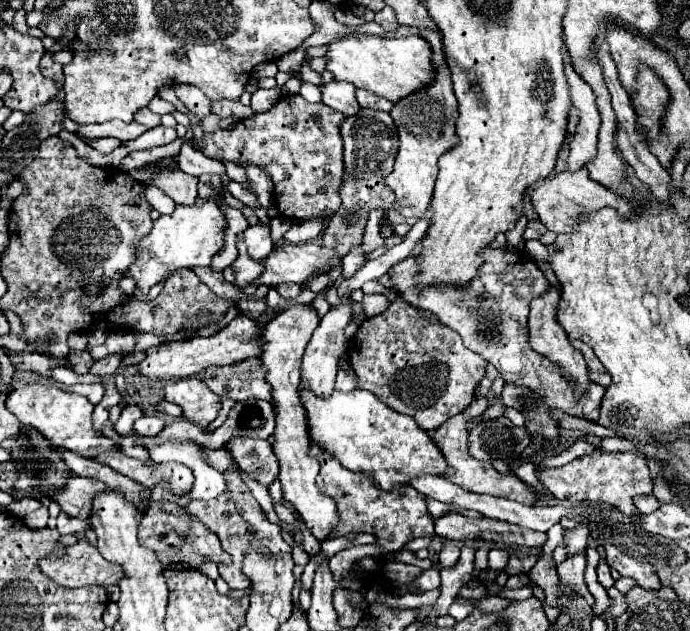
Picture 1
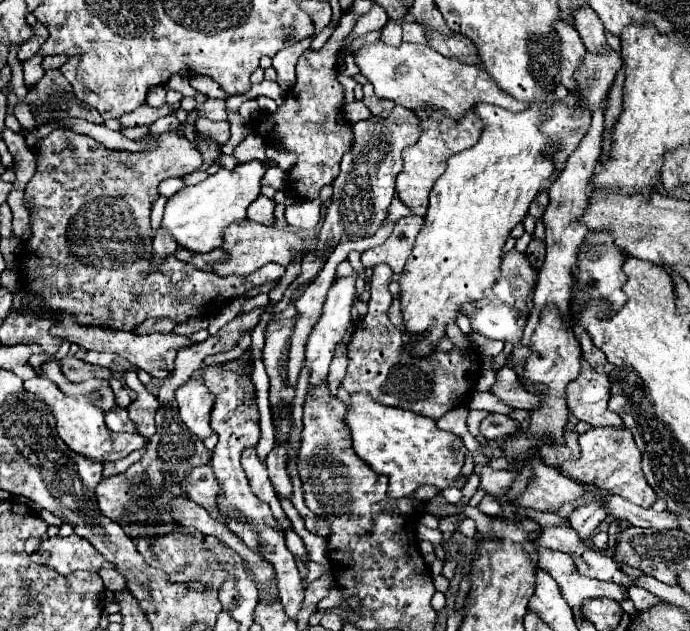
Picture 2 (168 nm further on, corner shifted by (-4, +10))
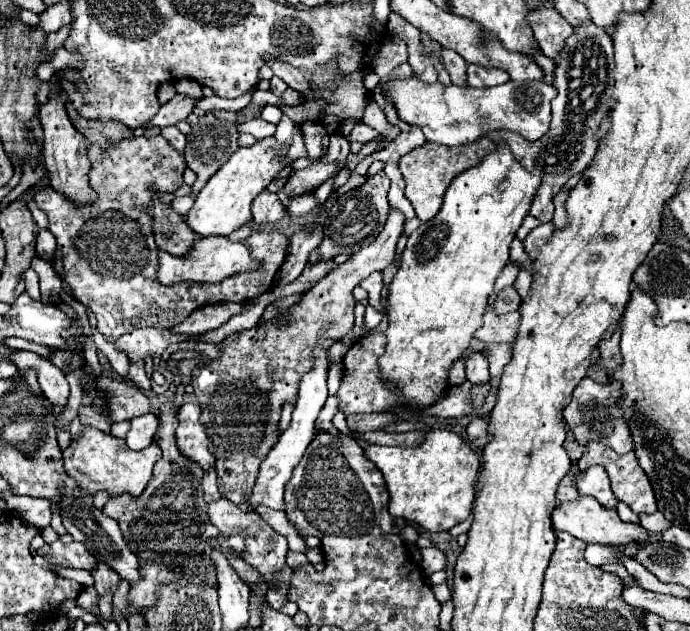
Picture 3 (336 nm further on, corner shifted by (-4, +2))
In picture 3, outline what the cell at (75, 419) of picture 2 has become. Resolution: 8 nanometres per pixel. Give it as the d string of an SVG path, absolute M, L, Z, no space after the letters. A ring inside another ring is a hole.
M82 428L82 438L72 442L64 452L64 468L70 478L76 480L80 490L86 494L96 494L104 490L108 496L130 494L138 498L152 478L154 464L162 458L162 450L156 444L146 446L144 450L130 450L128 444L112 434L100 432L96 428Z

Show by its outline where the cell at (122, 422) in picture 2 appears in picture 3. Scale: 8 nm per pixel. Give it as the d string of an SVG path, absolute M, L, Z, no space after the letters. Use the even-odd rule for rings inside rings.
M80 406L78 416L80 416L82 426L92 426L92 428L98 428L98 430L102 430L102 432L110 432L112 422L110 422L106 416L98 414L92 406Z

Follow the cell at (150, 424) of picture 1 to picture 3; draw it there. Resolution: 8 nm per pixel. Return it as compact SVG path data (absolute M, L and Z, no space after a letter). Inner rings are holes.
M144 414L140 418L130 420L130 424L132 428L126 436L126 442L130 444L130 448L136 448L136 450L146 448L152 442L152 436L158 428L158 418L154 414Z

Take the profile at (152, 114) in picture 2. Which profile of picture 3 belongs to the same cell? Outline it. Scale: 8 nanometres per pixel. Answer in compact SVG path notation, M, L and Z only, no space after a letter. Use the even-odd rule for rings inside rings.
M176 94L170 102L166 102L164 106L160 106L158 114L152 118L152 122L148 124L148 128L152 128L152 126L158 126L158 128L174 126L176 122L186 120L192 114L192 110L194 110L194 106L196 106L198 100L200 98L190 98L190 96Z

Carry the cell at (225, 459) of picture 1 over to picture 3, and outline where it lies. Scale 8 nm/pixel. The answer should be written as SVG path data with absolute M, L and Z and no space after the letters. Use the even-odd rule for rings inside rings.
M168 400L162 406L160 414L160 448L164 452L162 460L154 468L154 476L144 490L144 494L136 500L128 496L118 496L116 500L108 500L104 506L104 514L114 518L124 534L124 542L128 548L140 558L148 562L164 562L164 564L182 564L192 556L202 556L210 548L210 540L218 536L218 530L208 518L208 504L202 498L202 470L198 464L192 464L188 458L180 456L176 448L176 412L172 410L172 402Z

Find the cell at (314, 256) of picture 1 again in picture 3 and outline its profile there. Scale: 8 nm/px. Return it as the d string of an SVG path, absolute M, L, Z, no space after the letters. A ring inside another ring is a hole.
M206 236L206 238L198 238L190 252L186 256L172 256L164 250L158 252L158 276L156 280L160 284L174 284L174 282L184 282L184 280L192 280L192 282L220 282L232 274L238 272L248 272L258 268L258 262L250 256L248 248L242 242L230 242L224 236Z

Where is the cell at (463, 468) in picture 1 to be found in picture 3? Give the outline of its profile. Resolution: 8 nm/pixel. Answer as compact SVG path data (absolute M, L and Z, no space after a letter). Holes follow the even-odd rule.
M582 496L574 504L560 504L552 512L552 522L554 530L564 530L584 542L596 542L596 544L642 544L648 540L648 530L644 530L640 524L632 522L622 522L618 512L614 508L606 508L600 502L596 502L592 496Z

